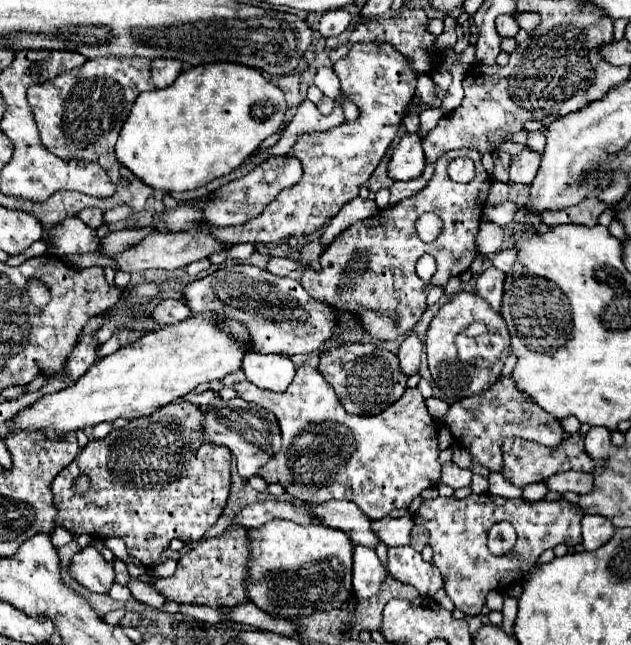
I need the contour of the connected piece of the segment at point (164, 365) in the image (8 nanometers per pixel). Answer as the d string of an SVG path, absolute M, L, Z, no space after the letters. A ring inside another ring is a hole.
M211 314L189 316L175 326L163 326L155 332L143 334L139 340L121 346L111 356L95 362L77 382L71 382L59 392L45 394L31 406L19 410L7 422L9 428L27 432L55 432L55 438L63 440L69 432L85 430L101 422L149 416L157 408L181 400L199 384L233 374L241 368L243 354L247 352L247 334L233 320L227 320L227 330L219 330L211 320ZM229 334L235 334L237 340L231 340Z

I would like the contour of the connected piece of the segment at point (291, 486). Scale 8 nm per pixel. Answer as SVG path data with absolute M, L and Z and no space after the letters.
M299 366L291 386L285 392L271 392L253 386L243 380L233 386L243 400L255 402L265 410L271 410L281 426L283 446L273 460L263 466L261 478L267 482L279 482L285 492L295 500L309 504L325 504L329 500L355 502L369 518L385 518L393 508L409 508L409 504L429 486L437 486L441 480L439 448L437 448L437 424L427 412L425 398L419 388L407 388L405 394L387 410L377 416L353 416L339 404L331 384L325 382L321 372L311 366Z

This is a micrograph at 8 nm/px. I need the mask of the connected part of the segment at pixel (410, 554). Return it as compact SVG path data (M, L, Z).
M411 546L389 548L387 572L397 580L415 586L421 596L433 596L445 584L437 566L433 562L425 562L421 552Z

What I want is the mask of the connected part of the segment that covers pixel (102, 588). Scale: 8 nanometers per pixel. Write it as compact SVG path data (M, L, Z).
M87 546L73 556L71 574L93 592L107 592L107 588L115 580L113 564L105 560L93 546Z

